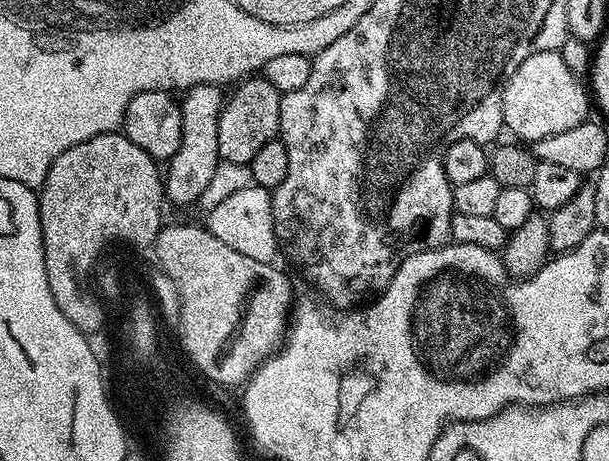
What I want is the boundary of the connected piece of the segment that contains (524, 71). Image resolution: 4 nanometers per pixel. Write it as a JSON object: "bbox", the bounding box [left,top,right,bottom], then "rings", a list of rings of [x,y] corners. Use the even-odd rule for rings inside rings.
{"bbox":[502,50,592,144],"rings":[[[541,50],[530,54],[512,76],[506,78],[502,87],[502,120],[507,131],[515,134],[515,139],[526,144],[540,141],[544,136],[556,136],[556,132],[568,132],[576,124],[587,121],[586,114],[592,110],[592,98],[582,87],[583,79],[568,72],[559,51]]]}

